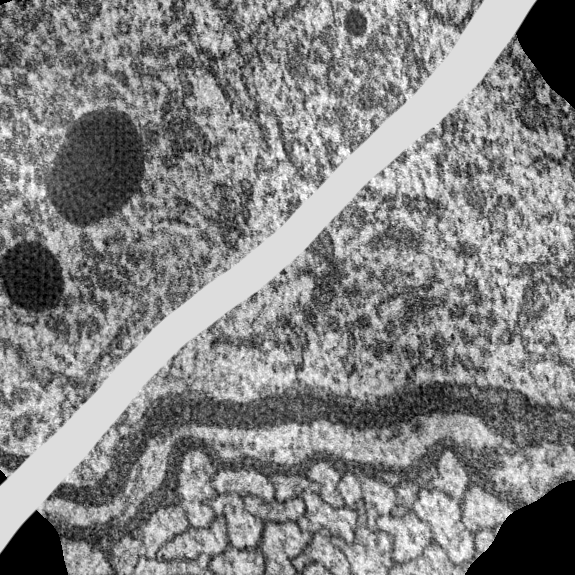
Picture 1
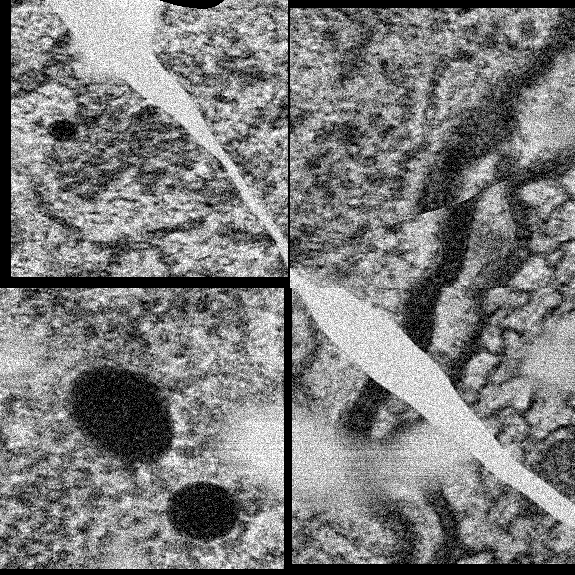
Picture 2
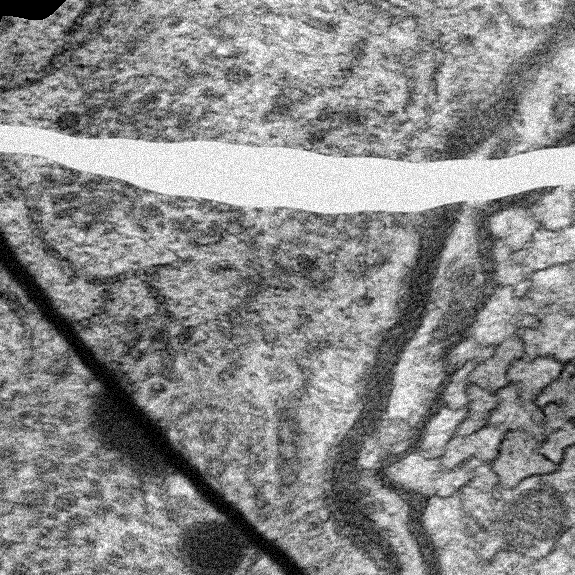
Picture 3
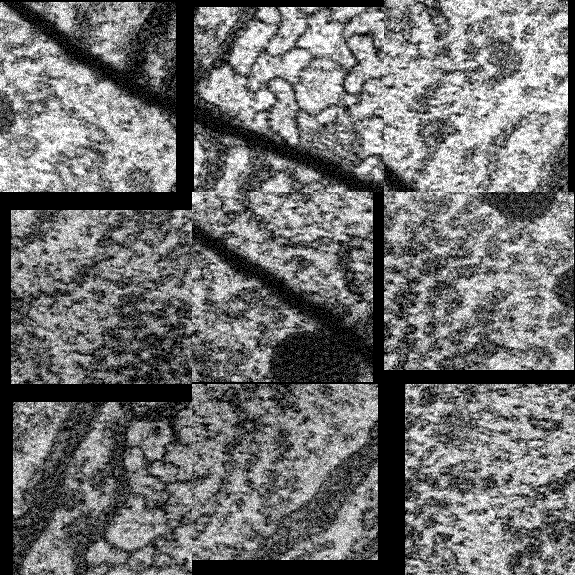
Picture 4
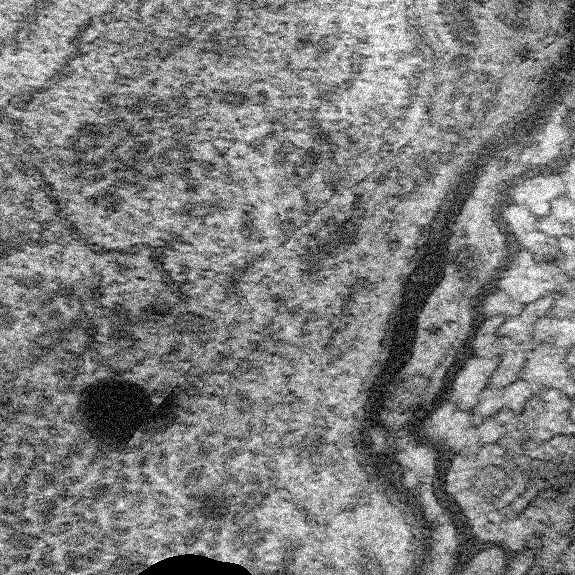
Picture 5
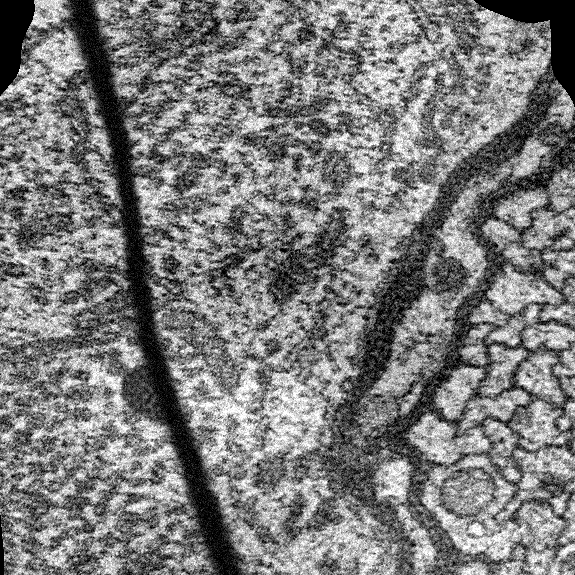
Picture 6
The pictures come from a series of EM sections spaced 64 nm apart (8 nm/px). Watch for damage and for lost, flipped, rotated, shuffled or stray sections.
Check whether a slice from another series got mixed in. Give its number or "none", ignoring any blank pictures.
none

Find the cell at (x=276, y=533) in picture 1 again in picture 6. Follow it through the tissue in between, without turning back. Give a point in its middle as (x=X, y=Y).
(x=535, y=375)

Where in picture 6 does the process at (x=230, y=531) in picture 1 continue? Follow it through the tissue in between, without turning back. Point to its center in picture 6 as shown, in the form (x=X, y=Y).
(x=503, y=407)

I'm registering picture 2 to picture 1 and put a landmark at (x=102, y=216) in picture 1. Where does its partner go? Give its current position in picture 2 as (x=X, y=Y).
(x=166, y=428)

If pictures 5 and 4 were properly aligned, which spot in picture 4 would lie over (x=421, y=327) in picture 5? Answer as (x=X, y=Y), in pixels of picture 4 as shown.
(x=25, y=573)

